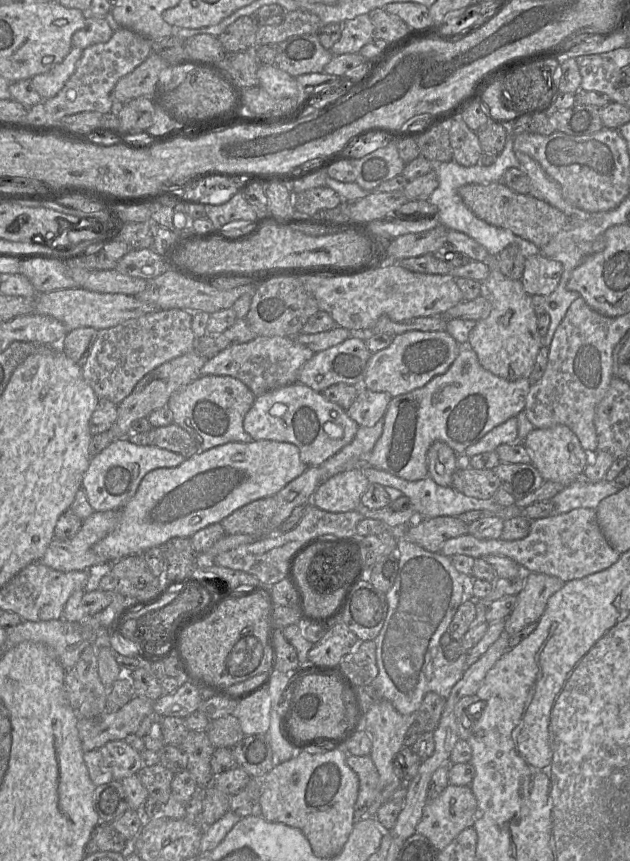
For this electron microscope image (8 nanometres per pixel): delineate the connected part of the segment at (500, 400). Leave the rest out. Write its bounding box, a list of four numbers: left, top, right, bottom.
[367,345,530,481]

